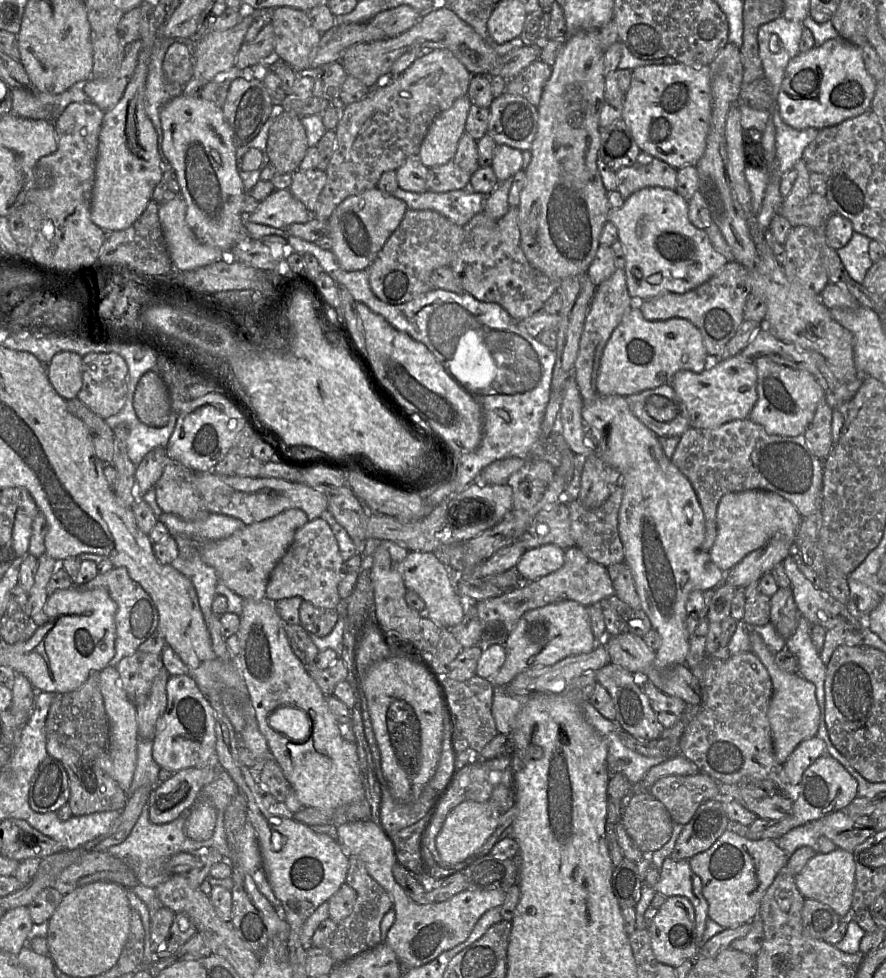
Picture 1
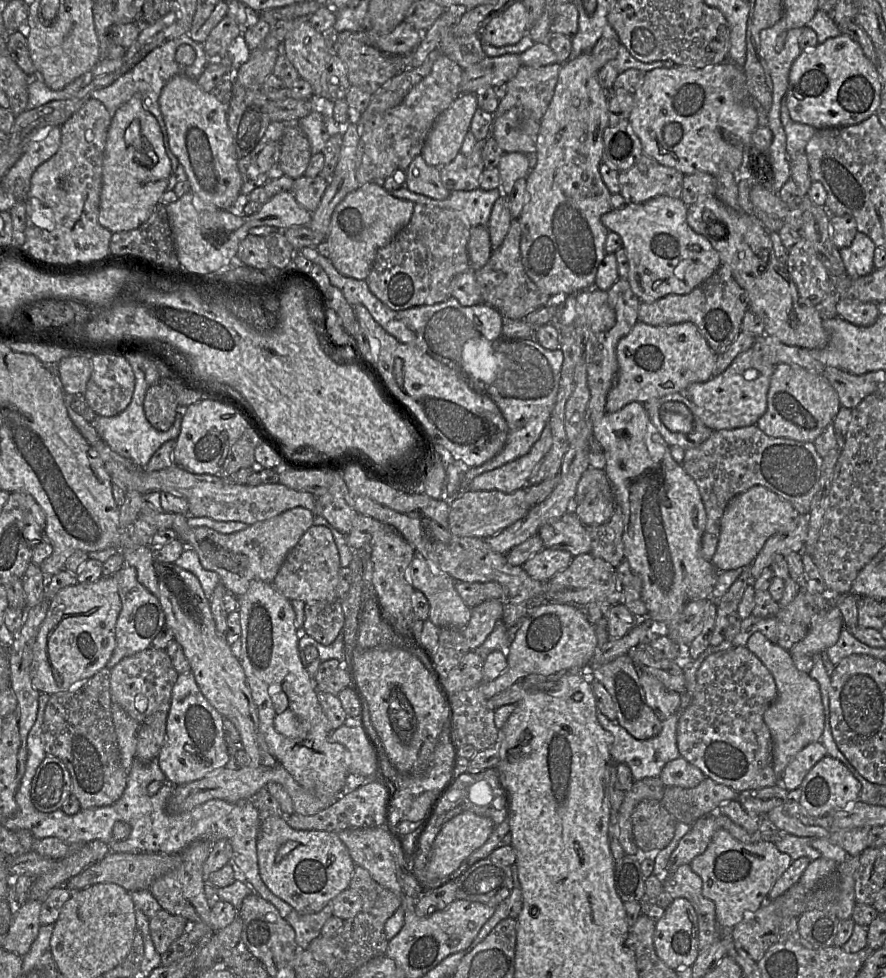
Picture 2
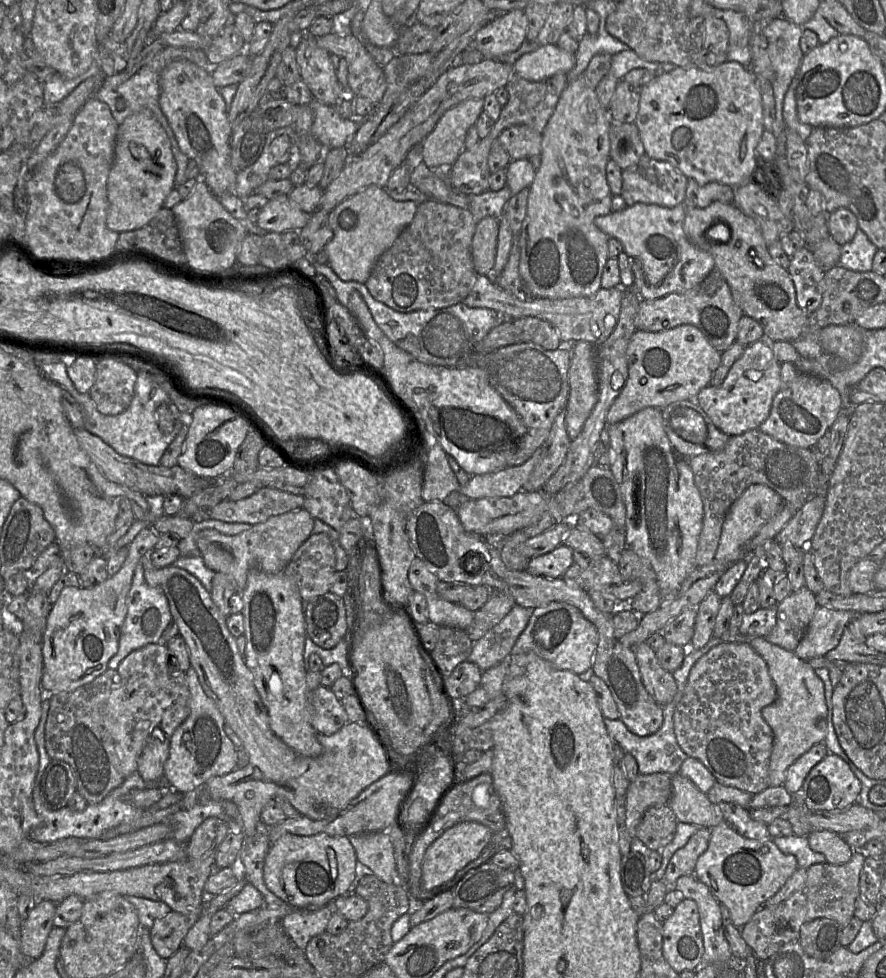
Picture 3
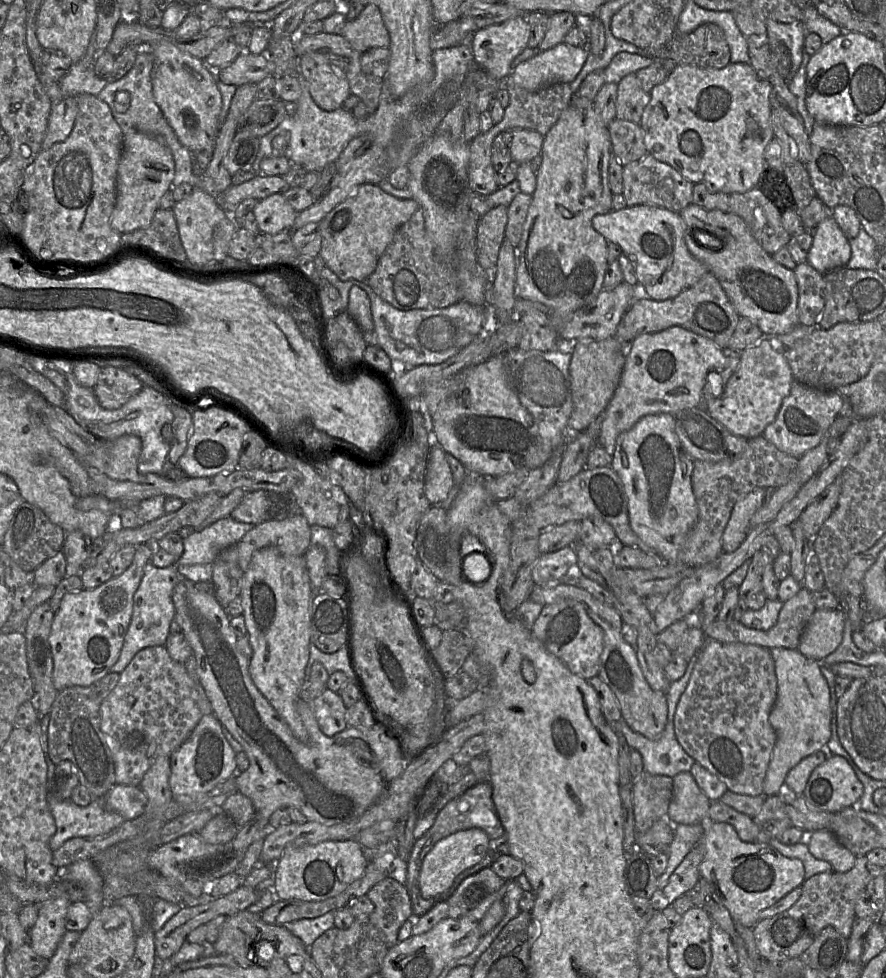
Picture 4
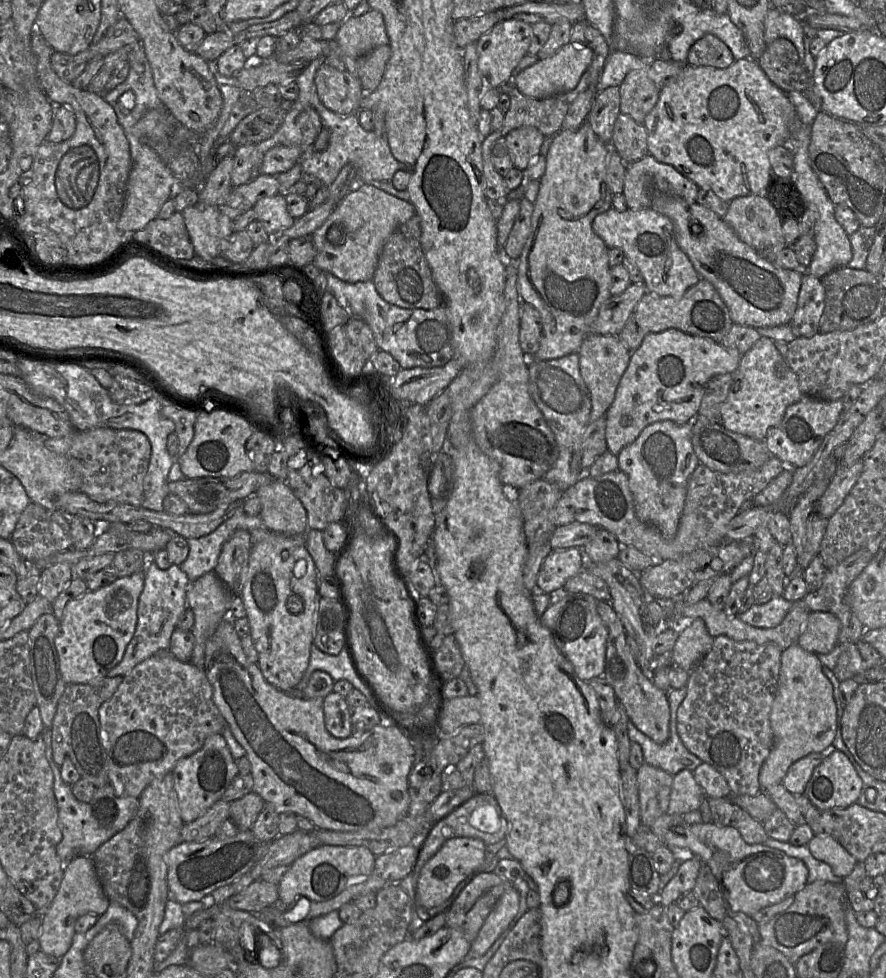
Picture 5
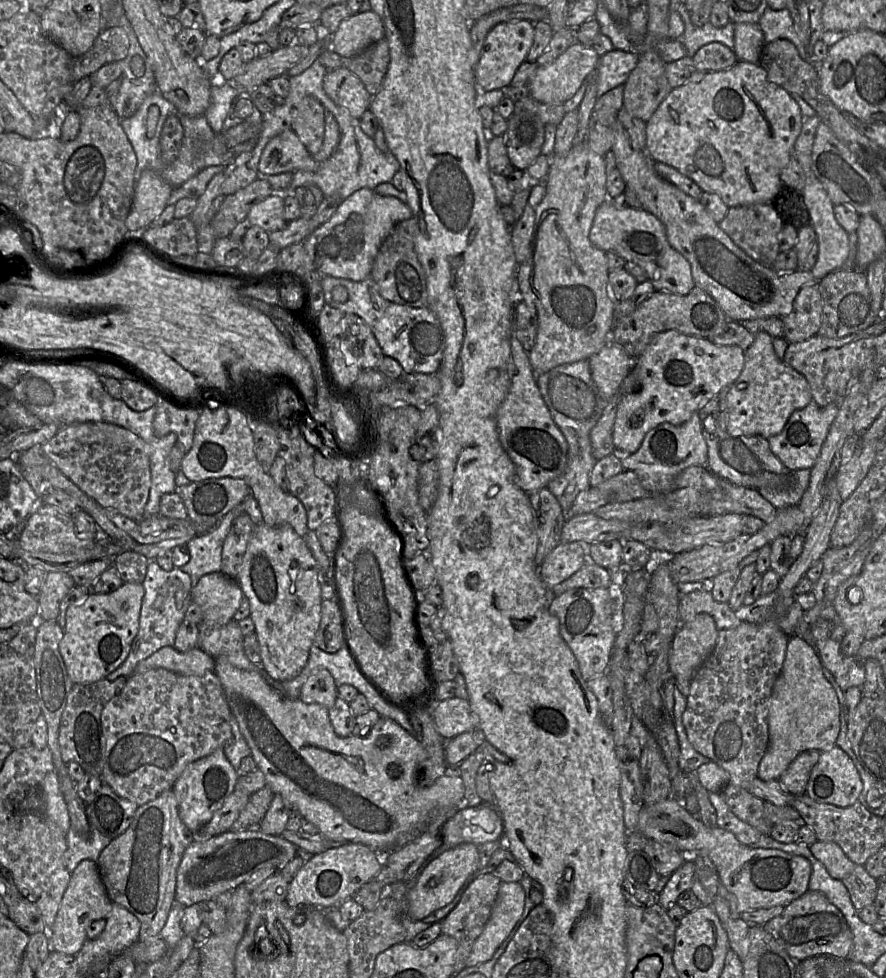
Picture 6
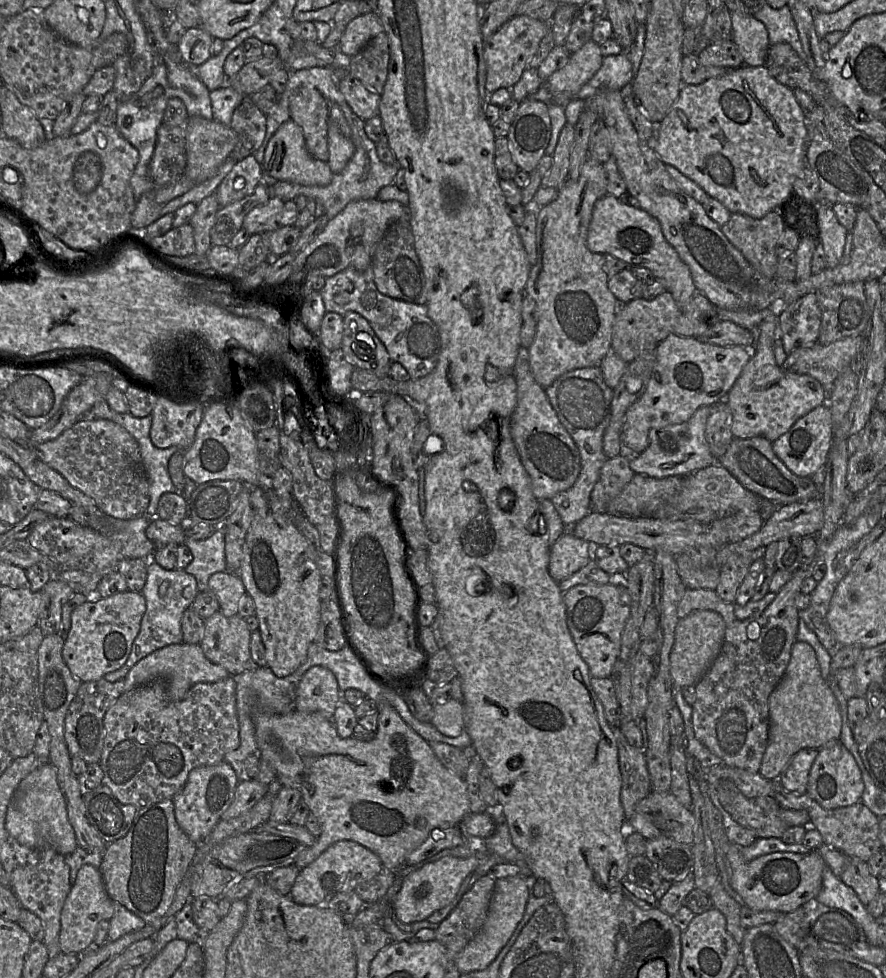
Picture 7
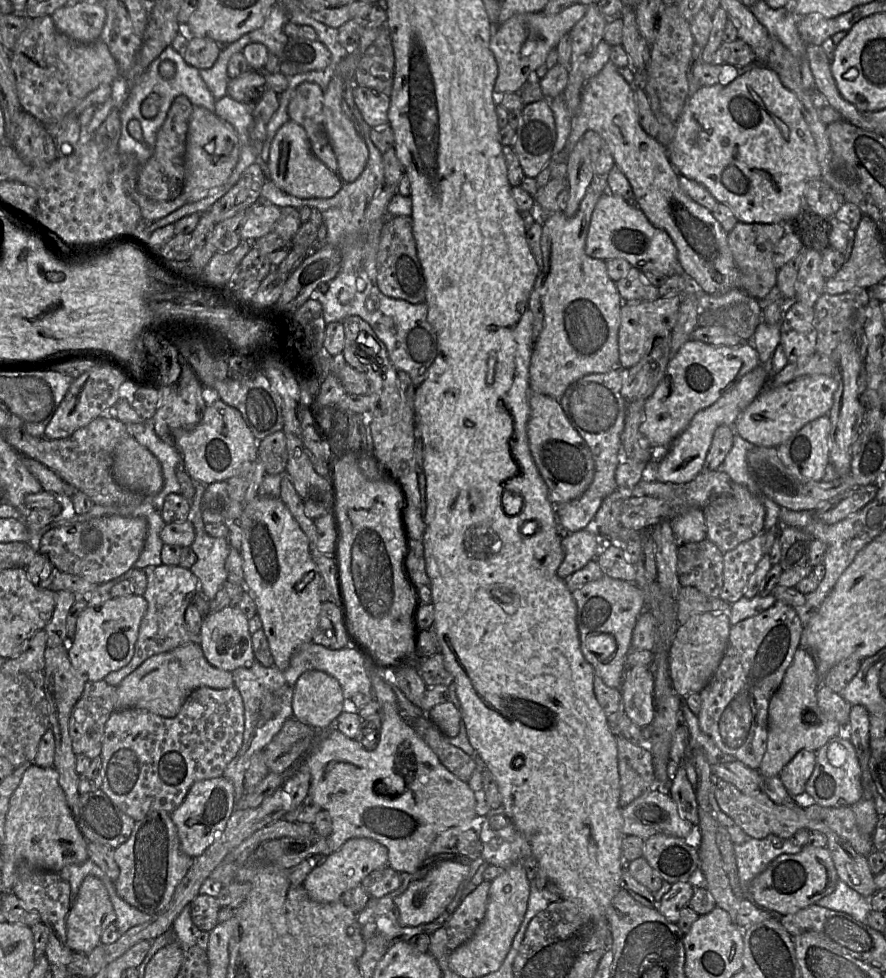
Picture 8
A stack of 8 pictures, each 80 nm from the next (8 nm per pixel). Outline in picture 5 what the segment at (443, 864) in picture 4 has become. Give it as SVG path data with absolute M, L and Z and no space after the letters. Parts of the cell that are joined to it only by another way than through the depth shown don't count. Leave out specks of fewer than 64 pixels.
M456 837L447 840L422 867L416 880L415 904L430 909L444 903L458 884L467 880L482 865L485 848L485 843L477 838Z

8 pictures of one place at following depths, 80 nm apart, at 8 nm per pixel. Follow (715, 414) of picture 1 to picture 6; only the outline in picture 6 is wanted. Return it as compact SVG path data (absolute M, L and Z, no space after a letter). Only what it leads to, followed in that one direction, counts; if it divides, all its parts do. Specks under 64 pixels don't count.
M764 331L755 335L754 342L745 351L744 368L727 393L727 433L769 439L781 433L791 414L806 407L813 397L805 376L777 356L774 338Z

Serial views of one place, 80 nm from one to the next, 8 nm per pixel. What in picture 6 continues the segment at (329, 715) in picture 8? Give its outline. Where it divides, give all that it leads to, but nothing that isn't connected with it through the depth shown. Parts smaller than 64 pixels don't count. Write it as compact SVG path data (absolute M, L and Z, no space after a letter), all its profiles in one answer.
M315 669L303 684L299 699L306 704L320 704L327 709L334 706L338 697L337 686L331 673Z

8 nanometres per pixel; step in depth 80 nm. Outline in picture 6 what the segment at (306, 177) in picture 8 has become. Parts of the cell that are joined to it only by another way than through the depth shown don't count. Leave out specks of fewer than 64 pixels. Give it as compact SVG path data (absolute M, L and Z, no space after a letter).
M292 129L273 137L265 146L258 171L265 175L276 175L298 170L316 171L319 162L306 150Z

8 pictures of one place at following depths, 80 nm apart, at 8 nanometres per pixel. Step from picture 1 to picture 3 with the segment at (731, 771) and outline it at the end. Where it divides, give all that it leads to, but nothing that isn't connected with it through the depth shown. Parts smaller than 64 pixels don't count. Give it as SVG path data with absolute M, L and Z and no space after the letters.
M723 642L711 648L692 667L684 693L674 713L674 731L683 752L700 761L717 782L751 795L769 787L769 762L773 732L762 716L762 709L777 698L775 684L766 662L749 643Z

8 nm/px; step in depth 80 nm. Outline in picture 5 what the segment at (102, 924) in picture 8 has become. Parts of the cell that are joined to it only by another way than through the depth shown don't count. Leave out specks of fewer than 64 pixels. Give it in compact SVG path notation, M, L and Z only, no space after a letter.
M77 856L63 865L63 878L50 906L41 914L40 948L44 953L61 958L69 950L76 933L75 922L85 914L103 915L109 899L97 877L92 857Z

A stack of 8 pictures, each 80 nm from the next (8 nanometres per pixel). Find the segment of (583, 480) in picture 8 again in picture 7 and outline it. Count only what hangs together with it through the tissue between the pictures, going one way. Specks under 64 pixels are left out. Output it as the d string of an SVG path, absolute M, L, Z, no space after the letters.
M519 349L515 362L514 376L517 384L517 404L510 418L510 432L528 473L534 496L541 499L552 499L575 483L581 469L579 450L560 422L552 407L545 389L535 380L529 360L528 350Z

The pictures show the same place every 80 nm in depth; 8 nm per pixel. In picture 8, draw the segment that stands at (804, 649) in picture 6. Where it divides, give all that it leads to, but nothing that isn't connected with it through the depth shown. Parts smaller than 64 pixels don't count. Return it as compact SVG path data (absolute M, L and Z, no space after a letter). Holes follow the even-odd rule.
M799 647L795 652L792 664L787 669L780 688L772 696L768 708L768 739L767 747L758 768L759 773L764 777L778 776L783 767L800 751L817 751L832 738L842 734L842 726L832 716L825 715L817 704L817 690L820 685L816 664L809 651ZM814 712L816 721L812 724L804 720L804 716Z

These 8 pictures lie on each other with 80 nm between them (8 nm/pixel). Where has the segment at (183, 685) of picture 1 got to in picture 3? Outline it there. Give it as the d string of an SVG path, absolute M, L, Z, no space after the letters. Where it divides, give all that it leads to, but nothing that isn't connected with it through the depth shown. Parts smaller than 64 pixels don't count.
M192 666L184 672L189 689L189 715L169 740L169 756L164 764L168 788L179 793L196 790L210 778L223 776L236 768L236 748L224 732L224 718L214 701L203 691Z

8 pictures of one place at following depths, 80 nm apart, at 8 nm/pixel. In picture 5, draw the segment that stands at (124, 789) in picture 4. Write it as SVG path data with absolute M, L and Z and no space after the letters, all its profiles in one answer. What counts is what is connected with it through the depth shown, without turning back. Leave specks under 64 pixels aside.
M106 784L96 788L90 805L100 825L116 834L123 830L137 813L139 799L117 796L114 788Z

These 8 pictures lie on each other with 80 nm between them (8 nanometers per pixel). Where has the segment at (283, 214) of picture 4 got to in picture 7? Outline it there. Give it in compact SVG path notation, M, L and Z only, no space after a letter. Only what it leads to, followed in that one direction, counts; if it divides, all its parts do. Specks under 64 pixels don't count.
M271 196L267 203L252 209L244 218L242 228L249 235L271 233L278 229L284 201Z

